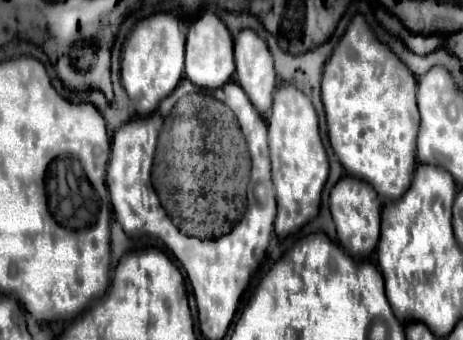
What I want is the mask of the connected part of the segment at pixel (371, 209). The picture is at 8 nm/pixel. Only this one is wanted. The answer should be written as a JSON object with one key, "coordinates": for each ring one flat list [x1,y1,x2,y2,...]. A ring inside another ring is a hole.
{"coordinates":[[346,175,330,191,328,203,330,203,330,213,332,213,332,219,334,219,334,225,336,225,340,245,350,255,354,255,354,259,368,257,374,251,374,247,378,243,378,235,380,235,382,199,378,197,378,193,364,179]]}

